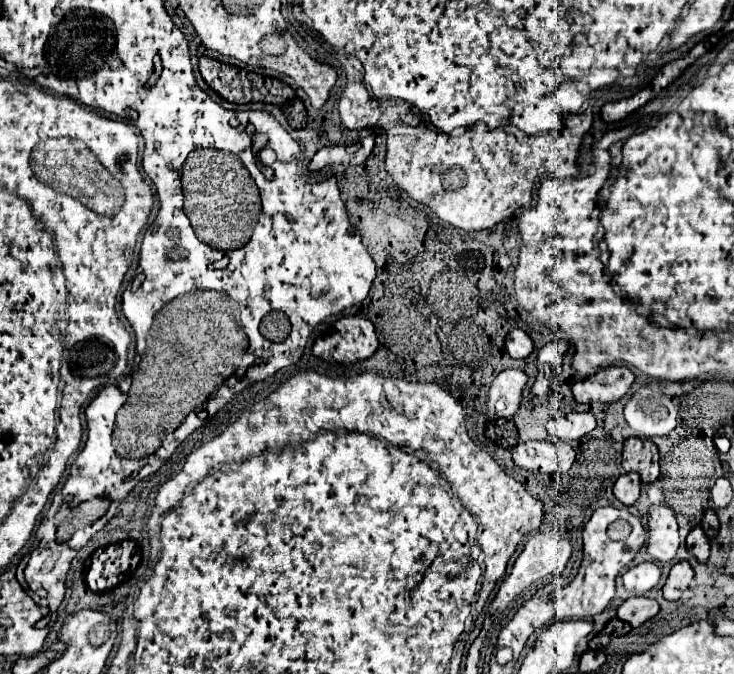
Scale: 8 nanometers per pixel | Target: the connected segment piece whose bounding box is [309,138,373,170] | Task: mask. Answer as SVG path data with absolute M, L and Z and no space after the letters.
M365 138L365 142L355 152L349 150L347 146L325 146L313 156L309 170L321 170L327 164L349 164L349 166L363 164L367 160L371 148L373 148L371 138Z

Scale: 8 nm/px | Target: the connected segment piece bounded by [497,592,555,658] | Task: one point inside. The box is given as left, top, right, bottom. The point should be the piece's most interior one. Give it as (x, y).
(538, 611)

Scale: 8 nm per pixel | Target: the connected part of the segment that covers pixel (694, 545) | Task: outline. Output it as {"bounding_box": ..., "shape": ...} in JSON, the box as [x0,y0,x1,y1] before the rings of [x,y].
{"bounding_box":[687,526,709,564],"shape":[[[695,526],[687,536],[687,550],[703,564],[709,558],[709,538],[701,526]]]}

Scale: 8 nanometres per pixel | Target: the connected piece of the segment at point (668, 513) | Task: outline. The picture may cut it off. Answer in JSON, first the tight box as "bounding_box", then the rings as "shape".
{"bounding_box":[647,504,679,564],"shape":[[[653,504],[647,516],[647,530],[647,552],[661,564],[671,562],[679,548],[679,532],[673,510],[663,504]]]}

